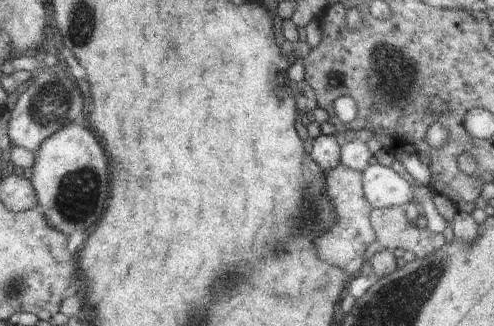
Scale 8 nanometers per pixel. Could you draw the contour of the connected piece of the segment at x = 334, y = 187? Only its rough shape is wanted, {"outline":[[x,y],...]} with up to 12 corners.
{"outline":[[325,170],[334,224],[316,254],[348,280],[376,240],[362,172]]}

